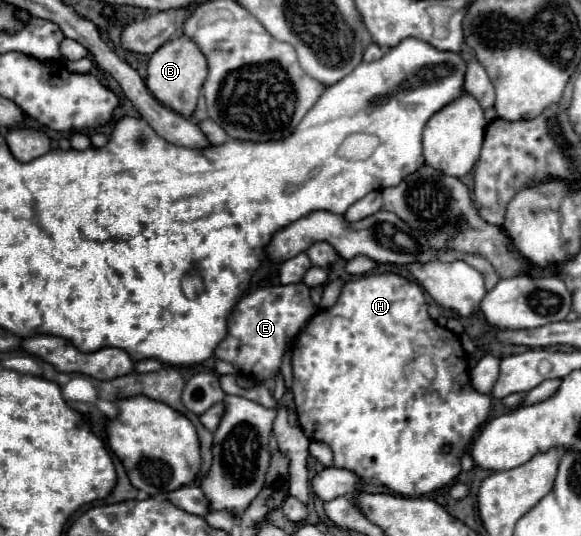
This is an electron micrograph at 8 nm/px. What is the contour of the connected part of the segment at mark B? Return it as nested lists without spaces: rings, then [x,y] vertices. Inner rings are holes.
[[[177,37],[167,41],[161,49],[157,49],[147,63],[147,89],[169,109],[183,117],[191,117],[197,105],[197,97],[201,93],[203,81],[207,77],[207,61],[191,39]]]

